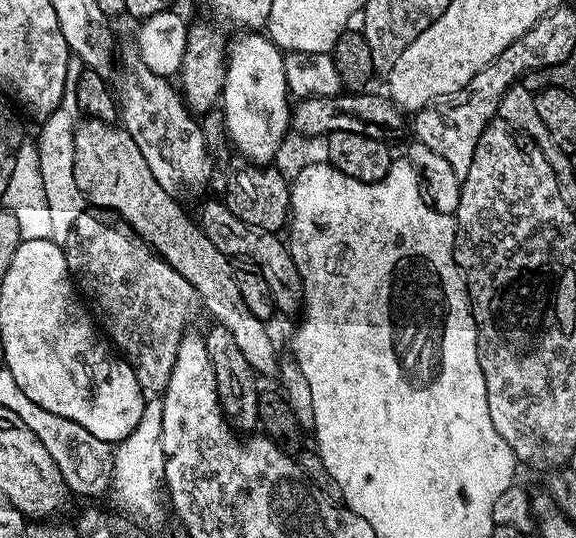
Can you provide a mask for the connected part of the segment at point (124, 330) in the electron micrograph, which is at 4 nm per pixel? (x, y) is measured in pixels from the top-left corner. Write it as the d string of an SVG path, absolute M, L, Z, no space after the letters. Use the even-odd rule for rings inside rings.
M86 207L72 223L64 248L68 271L79 294L84 298L101 332L132 367L136 383L140 383L143 394L165 393L172 367L176 363L176 351L191 328L190 320L200 313L198 293L192 283L188 283L188 279L184 279L170 264L162 260L124 218L107 209Z

